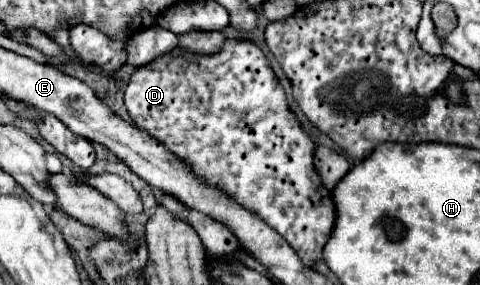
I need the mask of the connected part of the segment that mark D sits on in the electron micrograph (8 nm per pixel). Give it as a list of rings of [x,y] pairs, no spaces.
[[[228,41],[224,43],[222,51],[220,53],[214,53],[214,55],[196,55],[196,53],[190,53],[186,49],[172,49],[170,53],[166,53],[164,57],[158,57],[156,61],[150,61],[148,65],[142,65],[140,69],[134,71],[134,75],[130,77],[130,83],[126,87],[126,93],[124,93],[124,103],[126,103],[126,109],[130,113],[130,117],[134,119],[134,123],[142,129],[146,129],[152,137],[156,137],[158,141],[162,141],[174,155],[178,155],[180,159],[184,159],[202,179],[206,179],[208,185],[220,189],[228,197],[232,197],[237,203],[242,203],[244,207],[250,207],[252,213],[260,215],[266,223],[270,223],[270,227],[274,227],[290,245],[292,249],[298,253],[298,257],[302,259],[304,265],[312,267],[314,261],[322,259],[322,247],[326,245],[328,237],[330,237],[330,231],[332,231],[332,225],[334,225],[334,203],[332,203],[332,195],[330,191],[322,185],[316,169],[314,169],[314,143],[312,139],[304,133],[300,121],[296,119],[296,115],[288,109],[288,103],[286,103],[286,95],[284,95],[284,89],[280,87],[270,63],[266,61],[264,53],[250,41]]]

